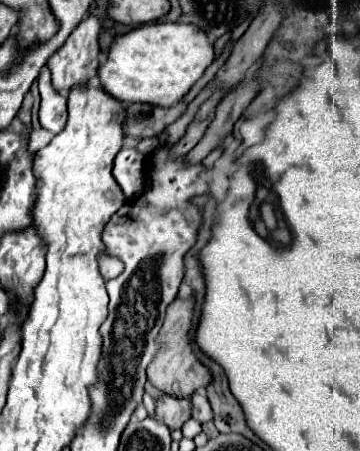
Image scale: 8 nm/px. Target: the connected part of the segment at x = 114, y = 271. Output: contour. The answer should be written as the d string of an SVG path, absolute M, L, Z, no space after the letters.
M108 255L108 257L104 257L100 261L100 271L104 273L106 279L114 279L114 277L118 277L124 271L124 263L118 257L110 257Z

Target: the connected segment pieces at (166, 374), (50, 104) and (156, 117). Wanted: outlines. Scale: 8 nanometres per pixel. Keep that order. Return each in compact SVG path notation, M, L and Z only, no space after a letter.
M190 295L186 299L176 299L172 307L168 307L164 327L160 331L160 341L162 349L148 367L148 381L154 383L160 391L174 395L174 397L184 397L188 399L194 391L200 387L206 387L212 381L210 369L196 357L194 353L194 341L192 341L192 331L196 329L200 313L196 313L196 299Z
M44 67L38 77L40 87L40 125L52 133L60 133L68 121L68 103L62 93L58 93L50 83L50 71Z
M126 103L128 119L124 123L124 133L144 139L160 135L168 125L172 125L186 111L186 103L174 107L156 107L148 103Z

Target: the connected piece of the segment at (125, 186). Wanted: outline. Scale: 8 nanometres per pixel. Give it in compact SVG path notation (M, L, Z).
M134 145L124 147L114 159L114 179L120 185L126 199L136 199L144 191L146 179L146 161L144 155L138 153Z

